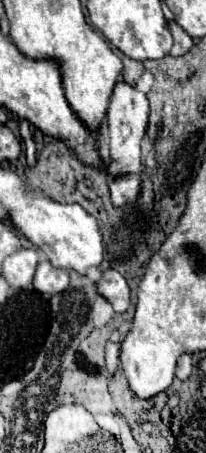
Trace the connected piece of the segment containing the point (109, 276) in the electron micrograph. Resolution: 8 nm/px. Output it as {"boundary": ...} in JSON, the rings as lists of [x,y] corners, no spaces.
{"boundary":[[[106,269],[102,273],[102,279],[96,283],[98,293],[114,307],[116,313],[124,313],[130,305],[130,289],[126,279],[114,271],[114,269]]]}

